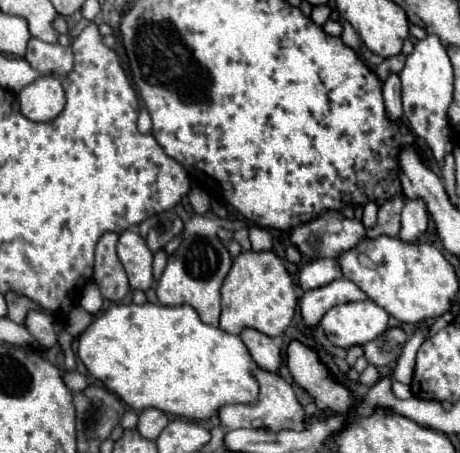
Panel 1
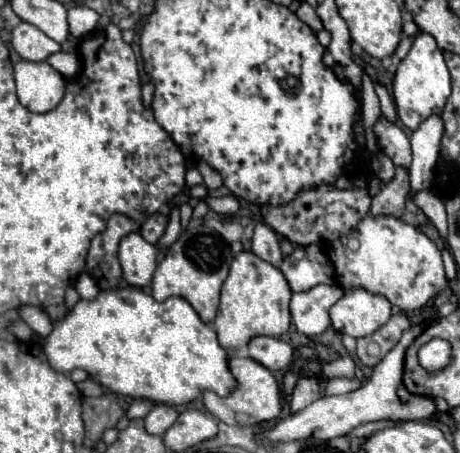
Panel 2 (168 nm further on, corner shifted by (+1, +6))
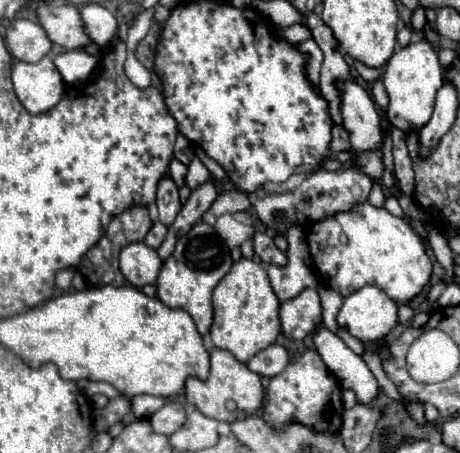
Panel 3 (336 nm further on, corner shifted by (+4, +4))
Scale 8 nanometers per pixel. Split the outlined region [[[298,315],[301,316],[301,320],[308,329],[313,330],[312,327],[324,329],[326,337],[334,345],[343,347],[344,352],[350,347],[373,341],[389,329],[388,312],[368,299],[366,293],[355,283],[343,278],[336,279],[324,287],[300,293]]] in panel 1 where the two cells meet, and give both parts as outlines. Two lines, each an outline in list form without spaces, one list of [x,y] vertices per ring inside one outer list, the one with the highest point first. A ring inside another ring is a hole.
[[[336,279],[324,287],[300,293],[298,315],[308,329],[318,329],[321,319],[335,305],[364,301],[366,293],[348,279]]]
[[[371,299],[353,301],[333,306],[321,319],[319,329],[345,352],[382,335],[389,329],[388,318],[388,312]]]

